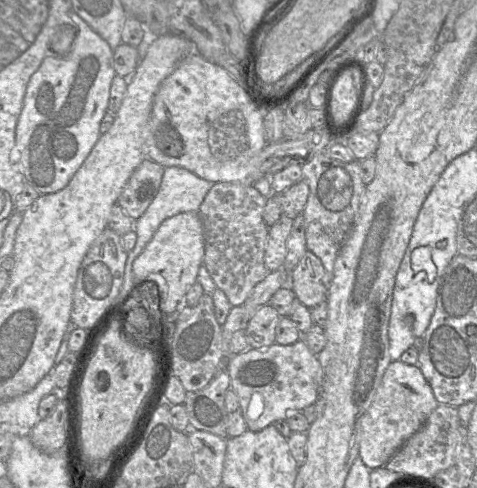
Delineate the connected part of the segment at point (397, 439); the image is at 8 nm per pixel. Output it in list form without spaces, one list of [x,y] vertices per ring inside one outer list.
[[[391,361],[368,410],[362,417],[359,456],[370,469],[383,467],[425,423],[438,402],[418,365]]]

